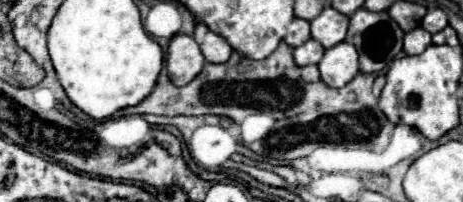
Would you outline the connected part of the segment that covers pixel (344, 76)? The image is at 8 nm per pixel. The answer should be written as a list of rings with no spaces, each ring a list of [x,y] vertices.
[[[341,42],[341,44],[325,50],[325,56],[317,66],[321,72],[321,80],[327,86],[343,88],[359,72],[359,56],[351,44]]]

